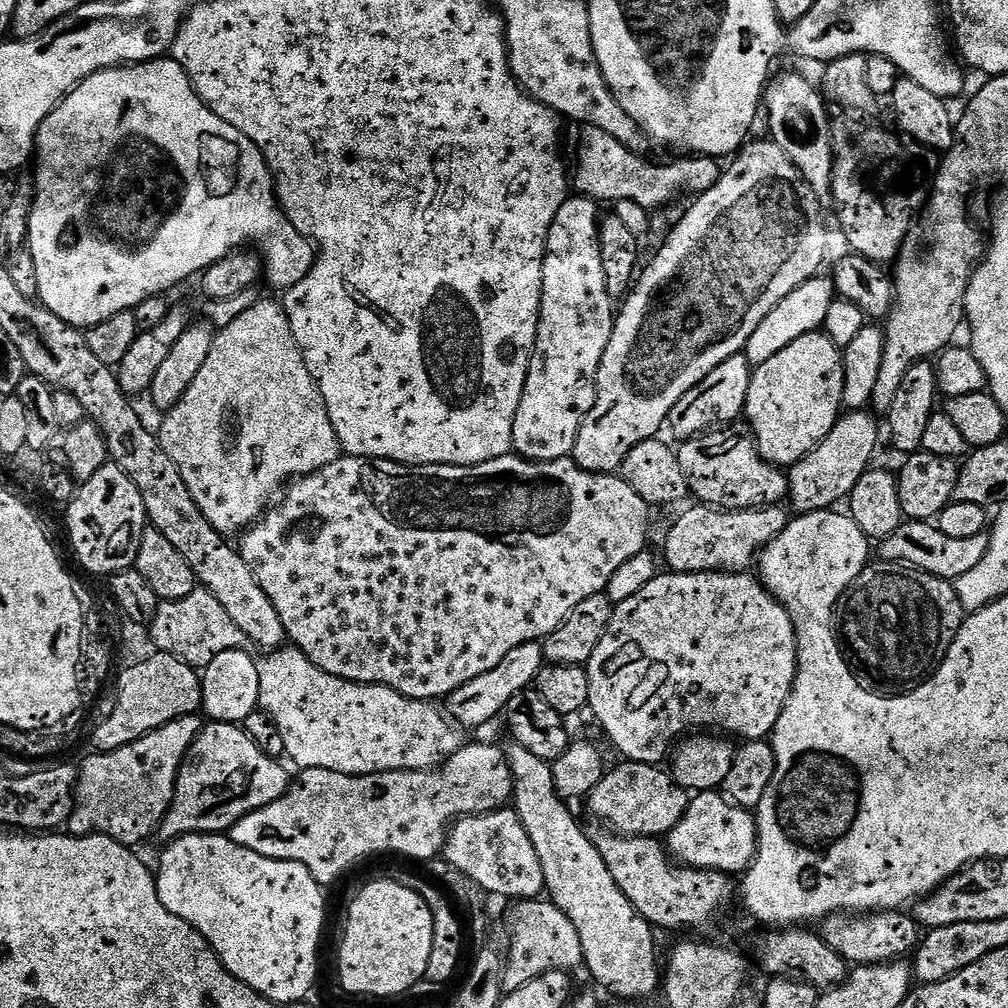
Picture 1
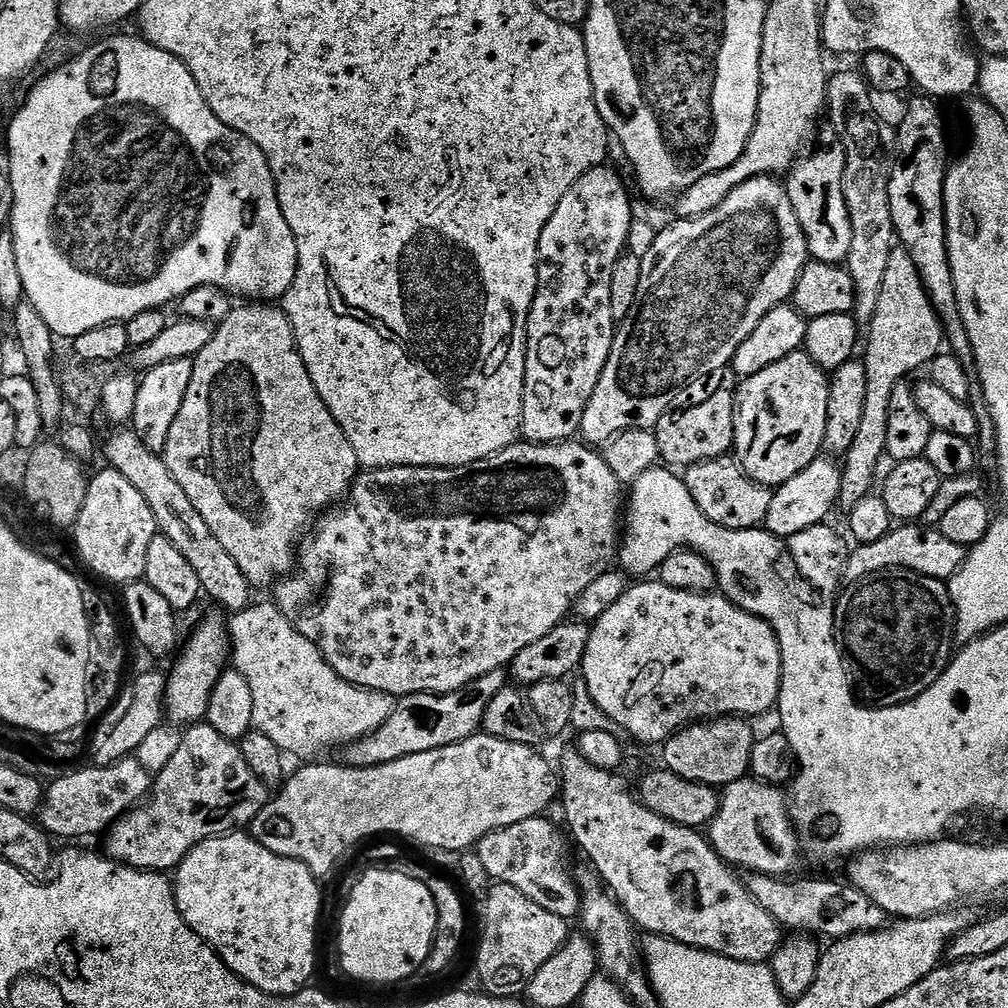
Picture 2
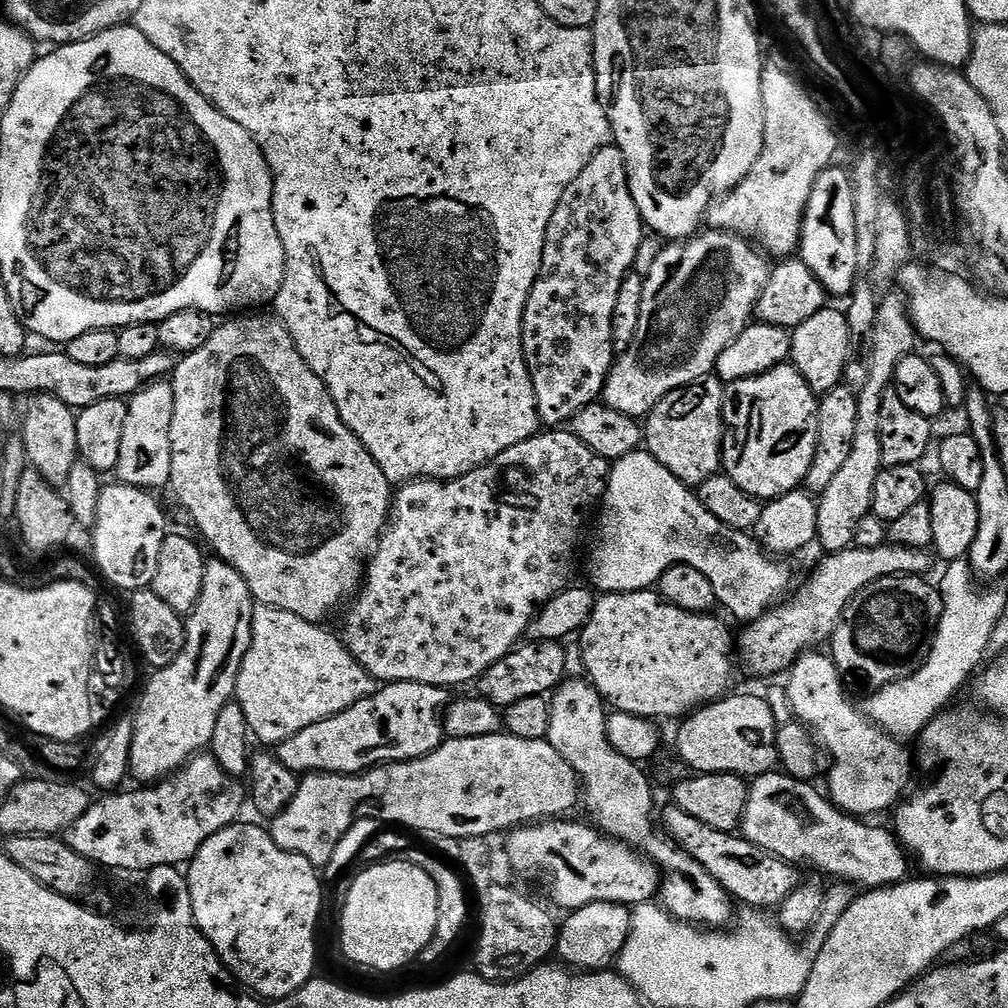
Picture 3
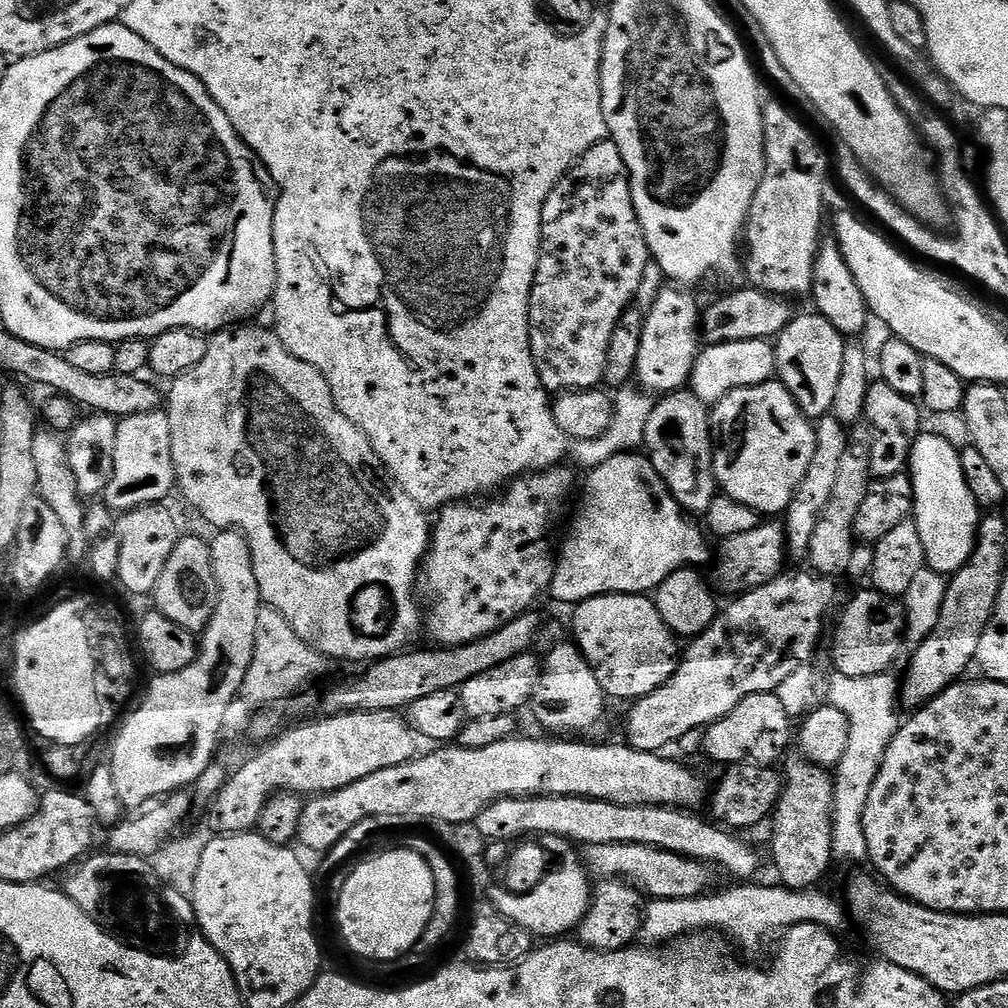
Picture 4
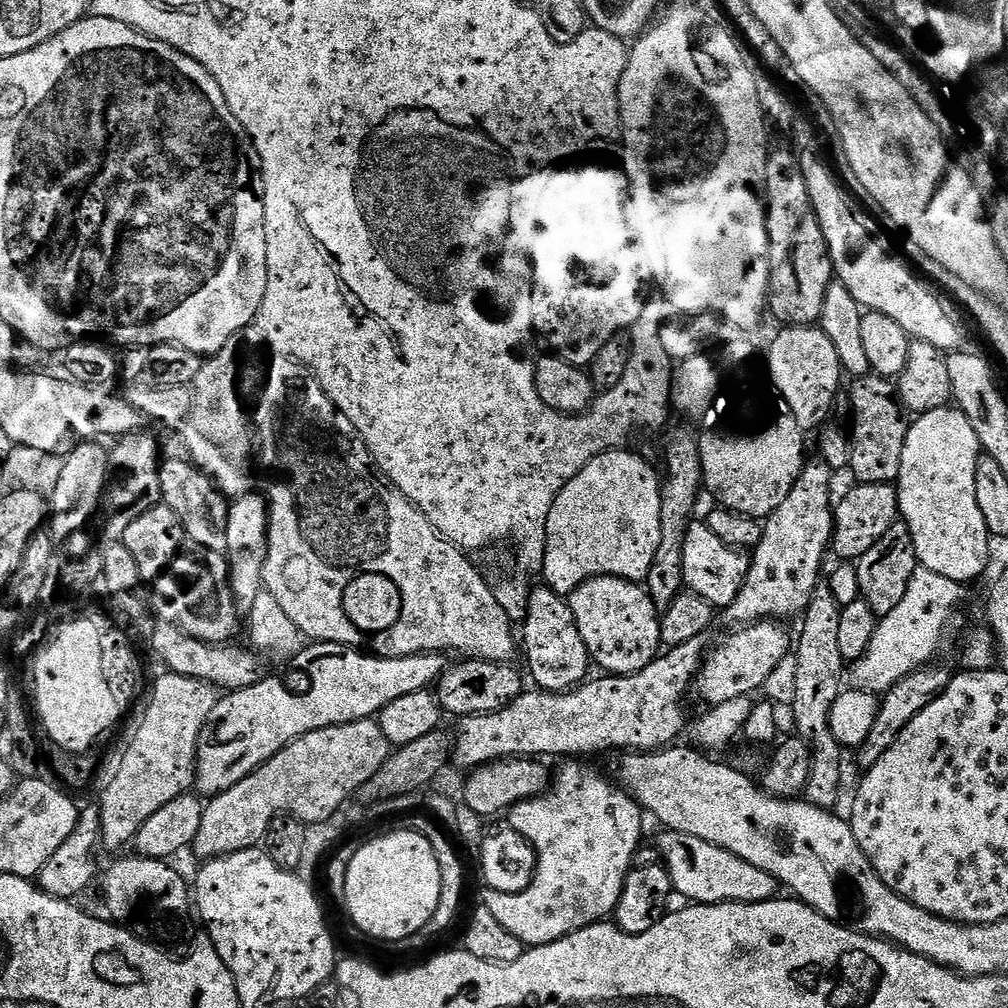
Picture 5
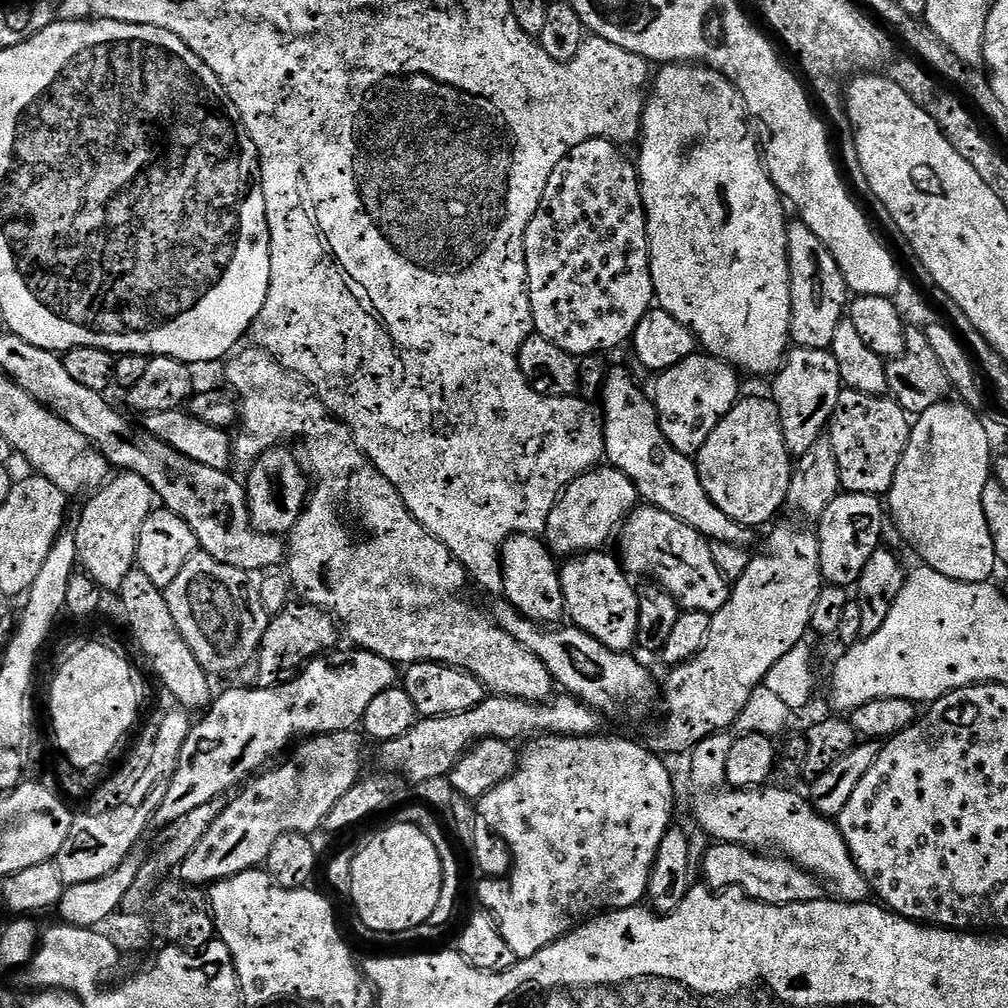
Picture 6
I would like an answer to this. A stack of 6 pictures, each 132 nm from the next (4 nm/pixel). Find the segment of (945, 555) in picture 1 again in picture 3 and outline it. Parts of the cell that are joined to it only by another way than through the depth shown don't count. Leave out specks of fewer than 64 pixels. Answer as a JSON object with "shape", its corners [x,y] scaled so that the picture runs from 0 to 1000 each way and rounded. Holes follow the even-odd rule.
{"shape":[[[884,539],[871,542],[867,546],[850,544],[848,542],[818,551],[817,557],[811,562],[803,573],[802,579],[798,579],[789,584],[777,597],[765,603],[763,607],[757,607],[751,615],[739,618],[738,623],[732,627],[732,651],[738,654],[738,659],[750,671],[770,671],[781,668],[790,654],[797,651],[799,647],[813,641],[813,638],[824,636],[830,617],[835,613],[835,609],[852,587],[859,581],[871,577],[880,571],[917,571],[920,563],[924,562],[926,553],[915,544],[900,544],[897,541]]]}

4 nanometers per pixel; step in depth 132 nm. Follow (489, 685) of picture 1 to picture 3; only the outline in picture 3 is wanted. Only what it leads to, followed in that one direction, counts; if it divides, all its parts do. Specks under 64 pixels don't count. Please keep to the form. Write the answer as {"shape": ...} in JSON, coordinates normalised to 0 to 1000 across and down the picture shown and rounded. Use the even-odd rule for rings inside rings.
{"shape":[[[395,677],[374,682],[368,690],[343,704],[296,724],[273,743],[273,749],[295,768],[326,766],[351,770],[379,758],[414,754],[440,737],[438,707],[446,697],[445,684],[415,677]]]}

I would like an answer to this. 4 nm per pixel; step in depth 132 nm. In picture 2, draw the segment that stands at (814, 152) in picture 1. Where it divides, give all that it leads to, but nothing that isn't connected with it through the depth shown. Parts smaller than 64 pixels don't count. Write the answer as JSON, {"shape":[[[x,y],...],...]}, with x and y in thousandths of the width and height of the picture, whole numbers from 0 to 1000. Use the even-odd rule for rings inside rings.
{"shape":[[[828,146],[817,147],[807,155],[799,154],[781,172],[780,186],[784,198],[788,200],[788,210],[792,212],[792,218],[796,220],[796,228],[800,232],[803,255],[820,262],[837,262],[843,252],[845,225],[843,208],[839,208],[839,192],[835,188],[839,153],[836,146]]]}

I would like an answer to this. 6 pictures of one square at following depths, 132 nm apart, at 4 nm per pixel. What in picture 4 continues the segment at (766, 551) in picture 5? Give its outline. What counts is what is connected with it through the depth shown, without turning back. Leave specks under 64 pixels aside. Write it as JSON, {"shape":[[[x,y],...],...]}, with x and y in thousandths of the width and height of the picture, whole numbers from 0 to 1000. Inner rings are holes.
{"shape":[[[827,412],[814,413],[809,418],[810,445],[808,454],[804,454],[804,466],[800,466],[800,474],[792,482],[782,507],[777,509],[776,519],[782,530],[783,549],[801,549],[804,534],[808,534],[808,522],[812,522],[812,514],[815,506],[819,506],[819,498],[823,498],[823,490],[827,490],[827,481],[831,474],[831,465],[835,459],[835,450],[839,450],[843,434],[842,426]]]}

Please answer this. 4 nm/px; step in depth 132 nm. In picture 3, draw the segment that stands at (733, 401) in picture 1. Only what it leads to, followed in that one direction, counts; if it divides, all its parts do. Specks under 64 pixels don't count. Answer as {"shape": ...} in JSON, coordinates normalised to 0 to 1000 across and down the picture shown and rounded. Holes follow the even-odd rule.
{"shape":[[[713,375],[690,377],[679,385],[669,387],[657,395],[643,410],[637,421],[637,437],[641,447],[647,451],[665,470],[669,470],[677,479],[692,482],[700,474],[711,471],[716,464],[716,445],[718,443],[718,386],[720,382]]]}

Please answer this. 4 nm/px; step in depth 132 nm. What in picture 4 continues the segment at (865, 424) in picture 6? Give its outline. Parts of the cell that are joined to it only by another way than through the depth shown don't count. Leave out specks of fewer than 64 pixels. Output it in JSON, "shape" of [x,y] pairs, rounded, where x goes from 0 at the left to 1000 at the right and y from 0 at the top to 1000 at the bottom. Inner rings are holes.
{"shape":[[[870,376],[862,380],[857,404],[857,417],[865,428],[865,437],[860,438],[863,466],[869,476],[878,476],[884,472],[892,472],[900,465],[901,455],[905,452],[907,438],[915,431],[913,425],[913,409],[915,405],[910,398],[891,391],[879,379]]]}

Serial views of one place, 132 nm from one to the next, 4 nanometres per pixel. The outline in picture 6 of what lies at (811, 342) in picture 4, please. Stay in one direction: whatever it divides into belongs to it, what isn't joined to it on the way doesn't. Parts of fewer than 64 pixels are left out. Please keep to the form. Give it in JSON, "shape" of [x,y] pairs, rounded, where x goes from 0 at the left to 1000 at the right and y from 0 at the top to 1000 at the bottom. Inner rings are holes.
{"shape":[[[787,344],[778,354],[765,378],[764,395],[770,400],[774,422],[782,447],[794,453],[817,432],[827,407],[831,403],[831,391],[835,388],[831,359],[824,347],[804,347]]]}

